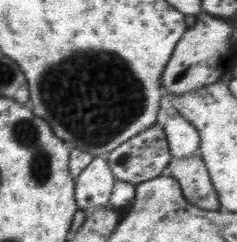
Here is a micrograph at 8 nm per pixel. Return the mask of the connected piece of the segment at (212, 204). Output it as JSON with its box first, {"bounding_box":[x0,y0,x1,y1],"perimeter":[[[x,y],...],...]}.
{"bounding_box":[171,150,221,211],"perimeter":[[[198,150],[192,156],[174,158],[171,169],[171,177],[180,184],[184,198],[190,204],[206,211],[221,210],[218,193]]]}

